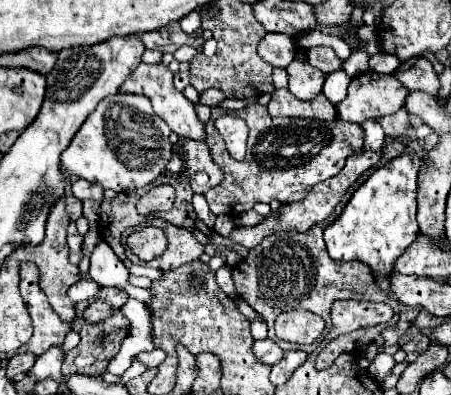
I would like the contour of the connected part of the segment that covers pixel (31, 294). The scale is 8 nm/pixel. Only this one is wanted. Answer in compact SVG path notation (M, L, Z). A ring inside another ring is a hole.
M22 273L20 279L20 293L32 317L34 333L30 341L18 349L18 353L28 351L34 355L42 355L48 347L64 343L64 335L70 331L70 325L66 321L60 321L58 313L48 303L48 297L36 285L36 277L32 273Z

